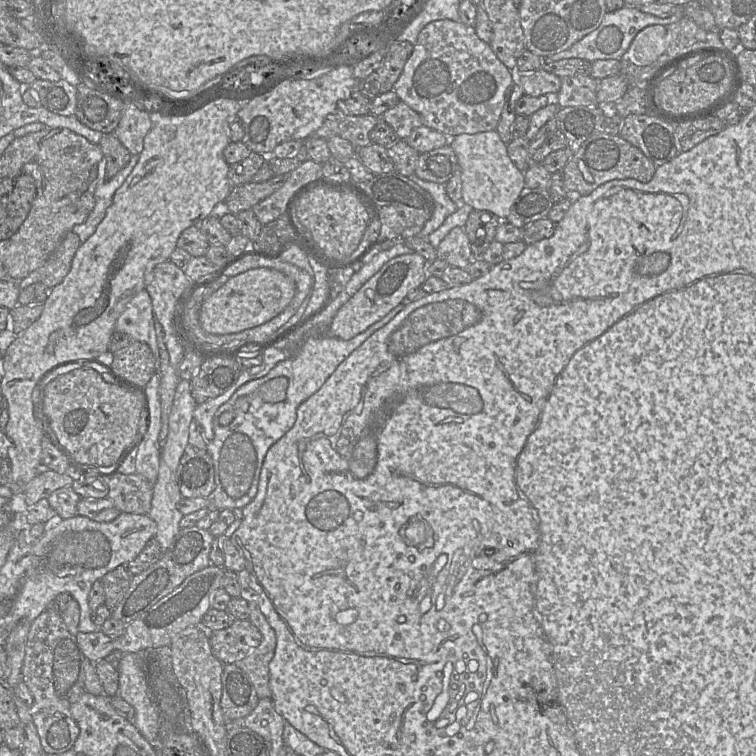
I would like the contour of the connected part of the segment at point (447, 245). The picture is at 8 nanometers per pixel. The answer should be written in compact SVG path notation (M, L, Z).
M462 227L452 228L435 250L437 259L461 269L466 269L473 259L469 239Z

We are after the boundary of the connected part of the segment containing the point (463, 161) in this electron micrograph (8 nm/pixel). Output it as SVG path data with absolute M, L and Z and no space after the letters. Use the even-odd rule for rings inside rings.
M496 130L475 134L460 134L448 143L457 157L461 171L462 202L474 210L485 210L504 221L525 187L524 172L510 160L505 144Z

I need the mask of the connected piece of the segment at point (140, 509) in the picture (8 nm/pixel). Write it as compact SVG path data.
M118 471L104 476L108 485L107 498L120 513L148 515L151 509L154 484L137 473L121 474Z

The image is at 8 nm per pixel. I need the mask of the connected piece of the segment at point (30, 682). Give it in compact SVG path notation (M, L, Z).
M46 609L31 624L22 665L22 682L33 697L29 711L44 752L60 755L77 740L80 730L70 707L85 691L84 678L85 656L76 636L68 631L61 614Z

